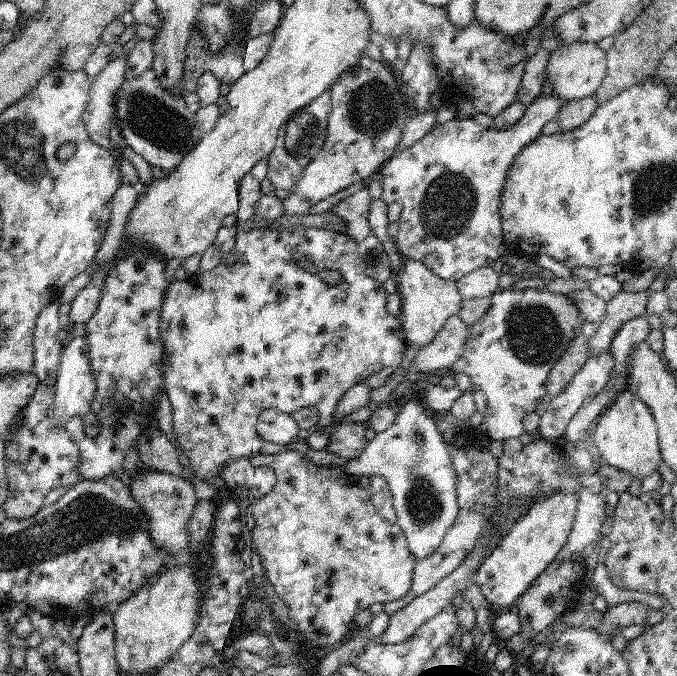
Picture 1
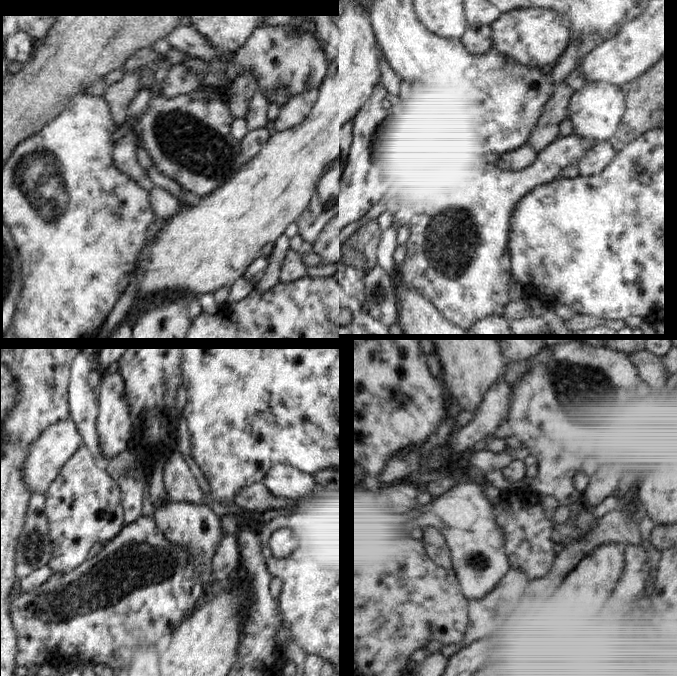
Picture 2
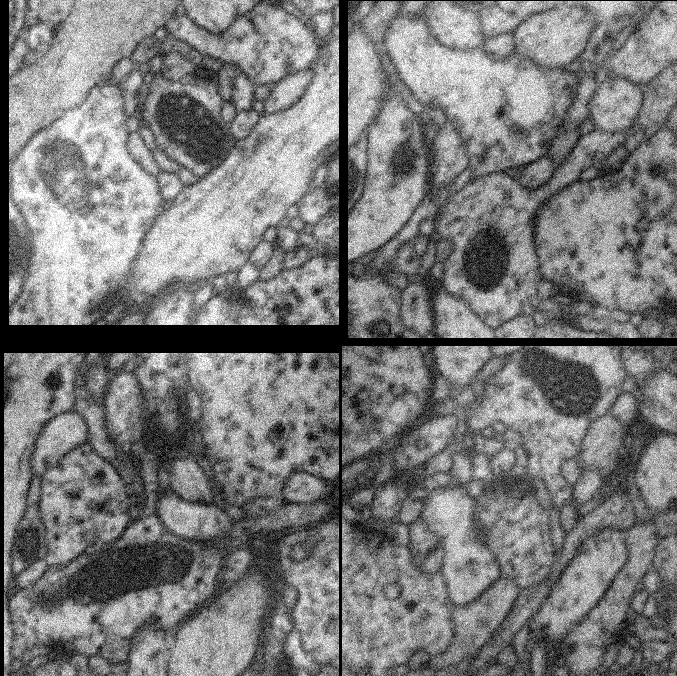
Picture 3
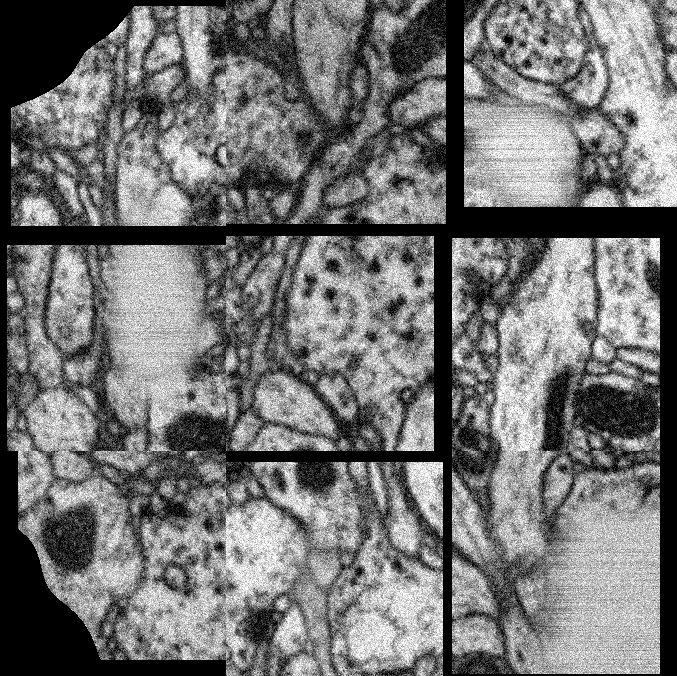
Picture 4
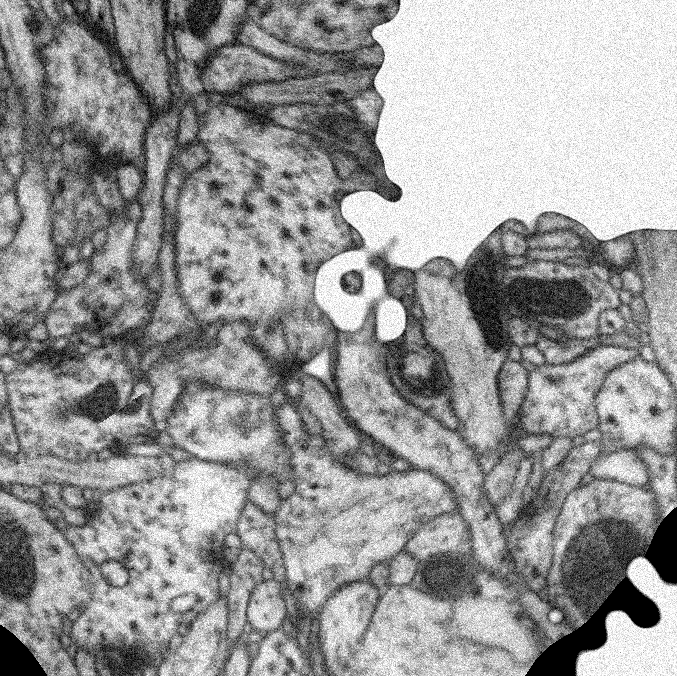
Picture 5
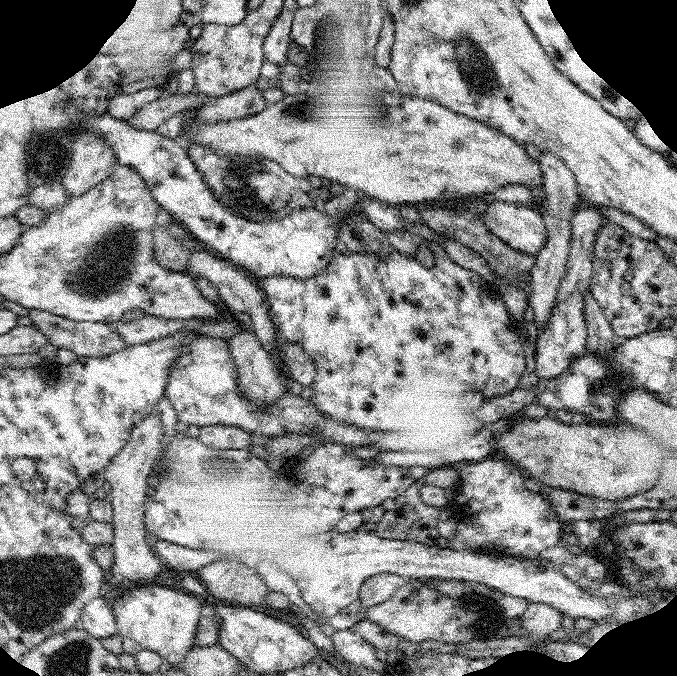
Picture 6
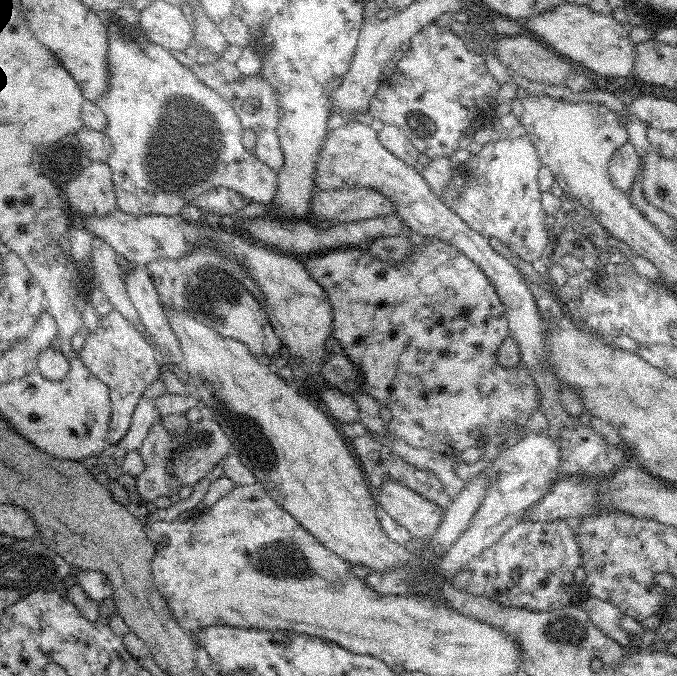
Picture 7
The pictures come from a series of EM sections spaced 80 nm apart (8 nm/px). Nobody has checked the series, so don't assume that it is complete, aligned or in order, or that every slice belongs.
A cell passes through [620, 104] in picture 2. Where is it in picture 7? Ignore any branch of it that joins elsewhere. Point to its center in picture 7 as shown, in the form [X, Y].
[165, 24]

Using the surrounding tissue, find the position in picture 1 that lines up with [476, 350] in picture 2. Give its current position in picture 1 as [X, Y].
[432, 289]

